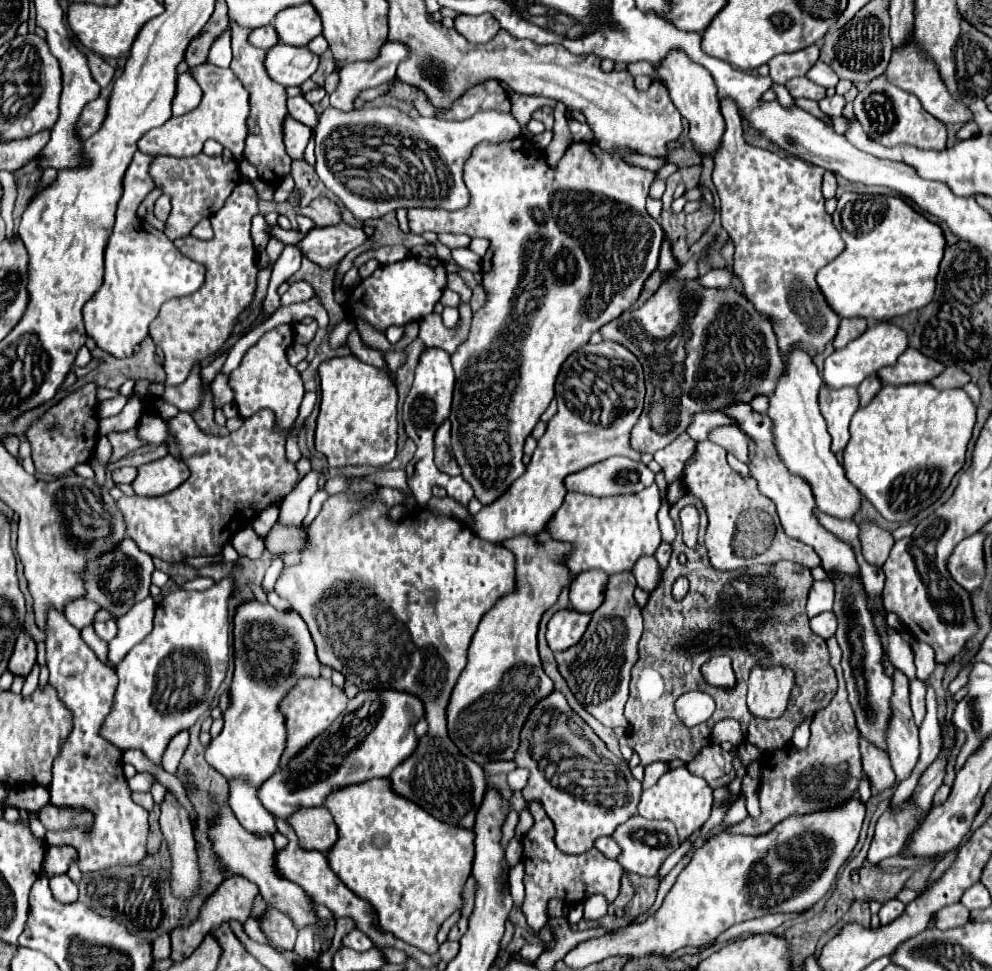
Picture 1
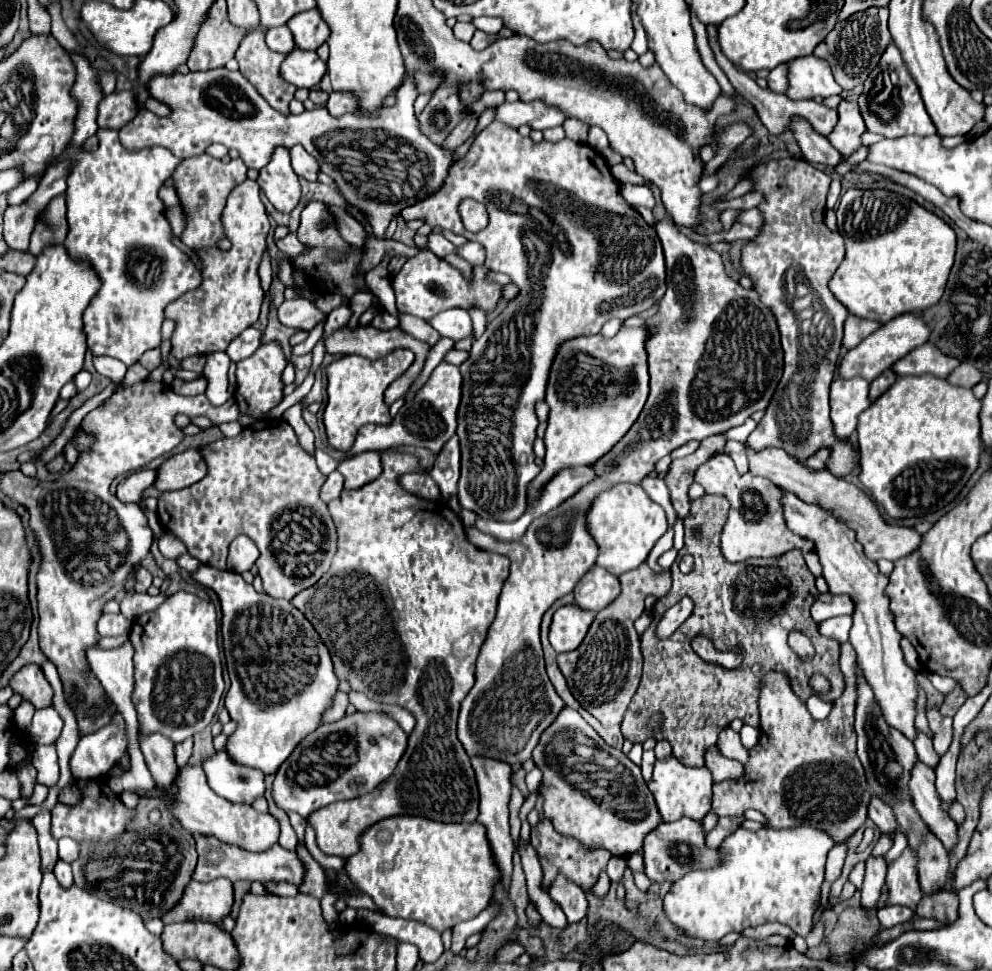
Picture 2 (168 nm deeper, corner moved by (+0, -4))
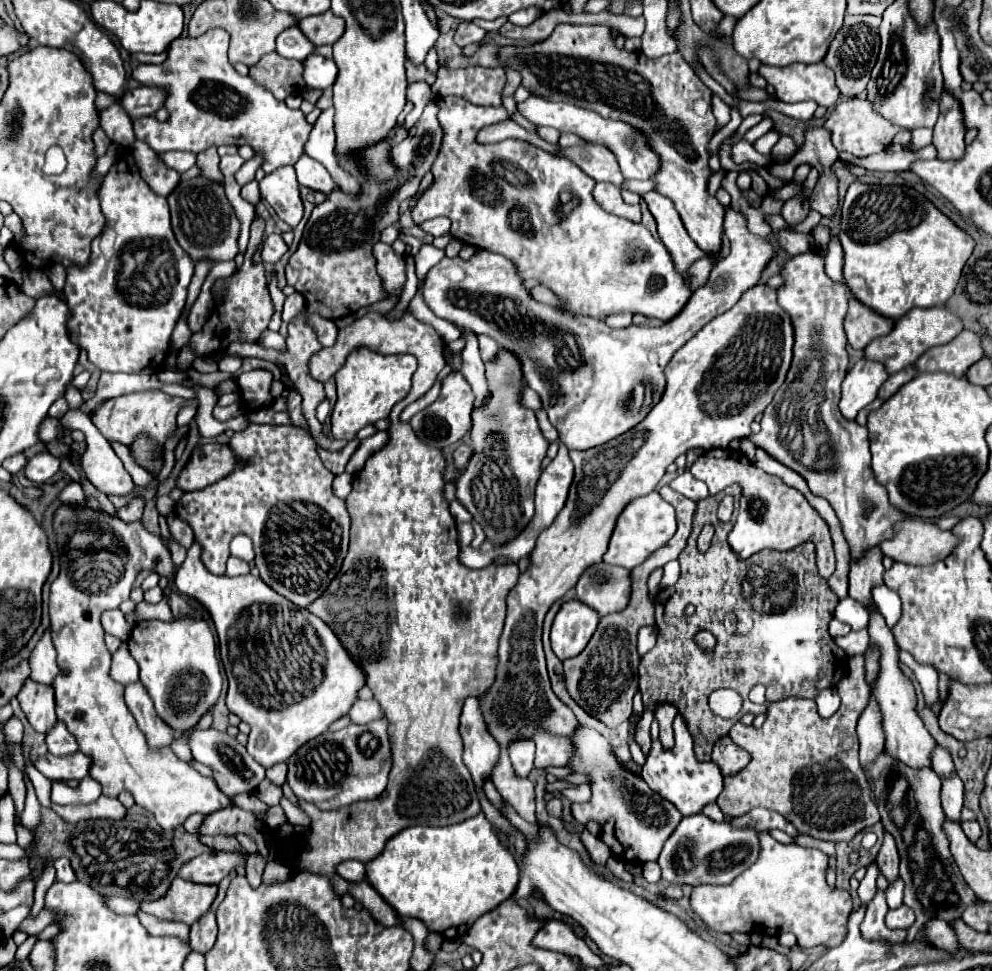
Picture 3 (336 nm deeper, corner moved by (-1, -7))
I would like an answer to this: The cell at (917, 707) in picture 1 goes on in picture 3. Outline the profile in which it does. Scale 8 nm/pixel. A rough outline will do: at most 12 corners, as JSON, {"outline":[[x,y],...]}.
{"outline":[[958,775],[942,779],[946,817],[962,823],[962,781]]}

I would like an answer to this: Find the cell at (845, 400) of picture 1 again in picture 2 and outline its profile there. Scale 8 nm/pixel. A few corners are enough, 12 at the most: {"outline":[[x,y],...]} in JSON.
{"outline":[[863,378],[831,384],[831,422],[837,440],[855,432],[871,404]]}

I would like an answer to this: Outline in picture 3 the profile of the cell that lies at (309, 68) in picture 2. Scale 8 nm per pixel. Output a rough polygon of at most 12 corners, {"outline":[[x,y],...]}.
{"outline":[[312,53],[304,61],[310,89],[332,87],[338,67],[332,59]]}

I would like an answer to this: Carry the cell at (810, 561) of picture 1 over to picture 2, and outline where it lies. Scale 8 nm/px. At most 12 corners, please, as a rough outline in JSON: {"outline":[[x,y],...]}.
{"outline":[[725,454],[695,472],[707,494],[731,504],[721,532],[729,562],[803,552],[821,564],[809,540],[787,530],[781,490],[739,474]]}

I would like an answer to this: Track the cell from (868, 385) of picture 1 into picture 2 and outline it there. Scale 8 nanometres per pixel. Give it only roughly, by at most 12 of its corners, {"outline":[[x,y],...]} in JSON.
{"outline":[[891,370],[871,382],[869,400],[877,400],[895,380]]}

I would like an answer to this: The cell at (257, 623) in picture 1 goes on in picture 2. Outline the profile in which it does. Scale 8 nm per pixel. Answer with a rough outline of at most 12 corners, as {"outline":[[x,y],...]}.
{"outline":[[229,570],[219,594],[235,764],[275,774],[337,690],[291,602]]}

